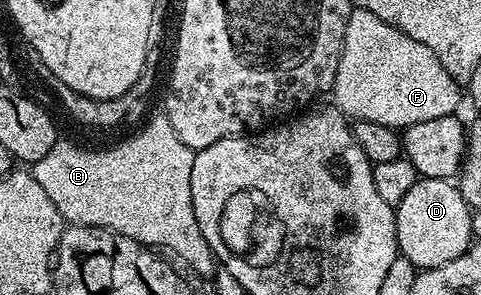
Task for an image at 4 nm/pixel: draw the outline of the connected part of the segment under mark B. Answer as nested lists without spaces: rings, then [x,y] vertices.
[[[157,113],[137,135],[105,151],[87,151],[64,137],[57,138],[50,153],[31,164],[30,170],[65,224],[105,227],[145,247],[174,249],[200,277],[206,277],[217,270],[218,260],[194,217],[190,197],[193,154],[174,133],[168,116]]]

